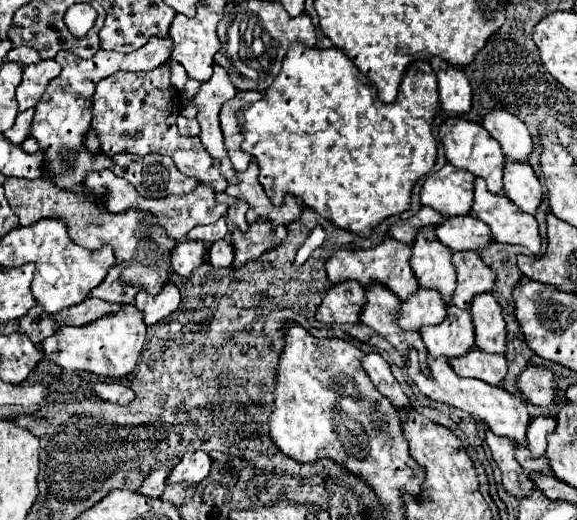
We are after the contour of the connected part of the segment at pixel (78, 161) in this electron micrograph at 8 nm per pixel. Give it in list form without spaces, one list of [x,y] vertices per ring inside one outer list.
[[[152,37],[142,49],[132,53],[116,53],[116,51],[104,51],[100,49],[92,59],[80,59],[74,53],[62,51],[56,55],[56,61],[62,65],[62,73],[48,83],[40,103],[36,105],[34,121],[30,135],[38,141],[42,153],[44,153],[44,177],[54,181],[58,189],[72,191],[84,197],[92,197],[90,189],[86,189],[84,179],[88,173],[110,169],[112,159],[102,153],[90,153],[84,145],[86,133],[90,129],[92,119],[92,95],[96,81],[112,75],[114,71],[150,71],[154,67],[164,65],[170,59],[174,43],[170,37]]]

